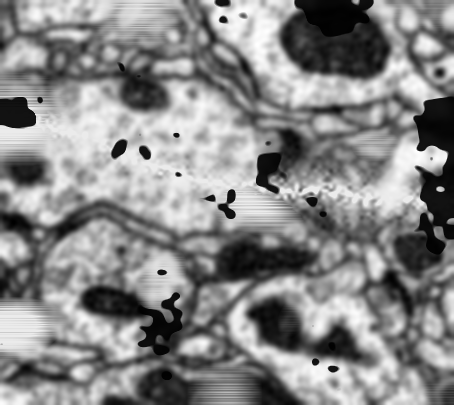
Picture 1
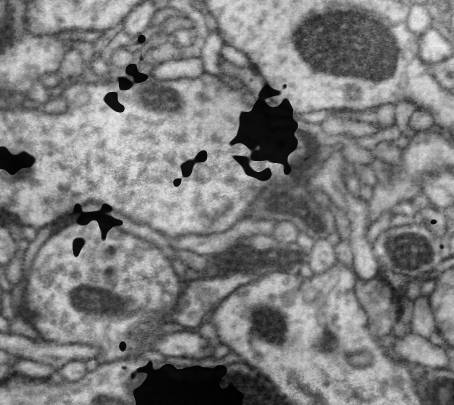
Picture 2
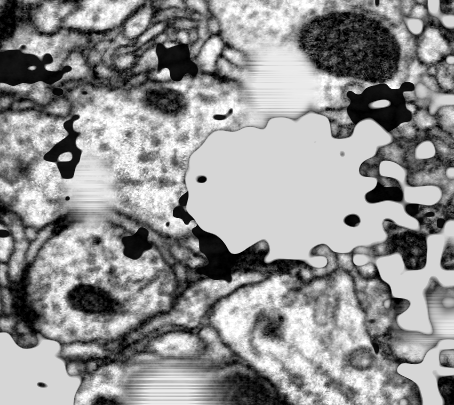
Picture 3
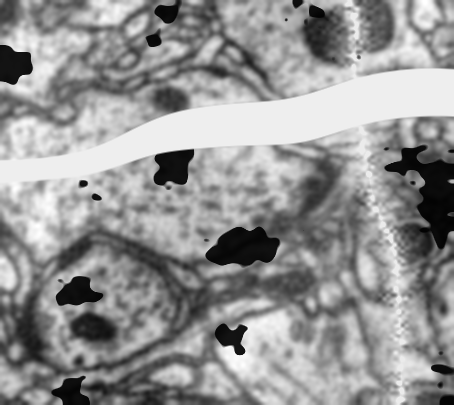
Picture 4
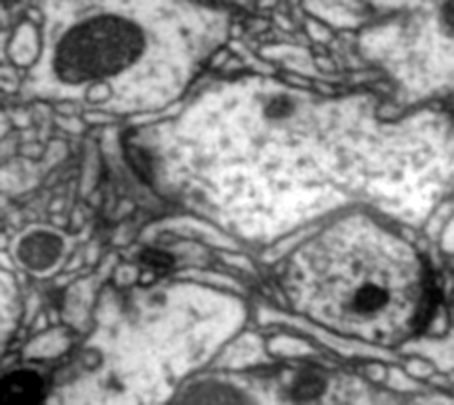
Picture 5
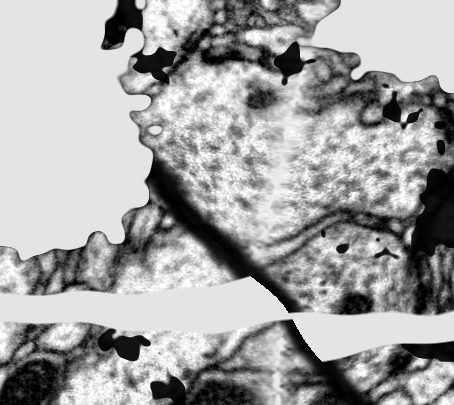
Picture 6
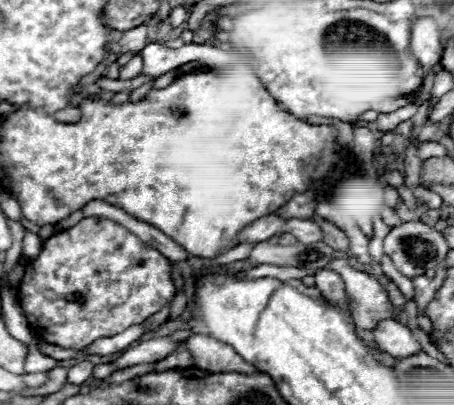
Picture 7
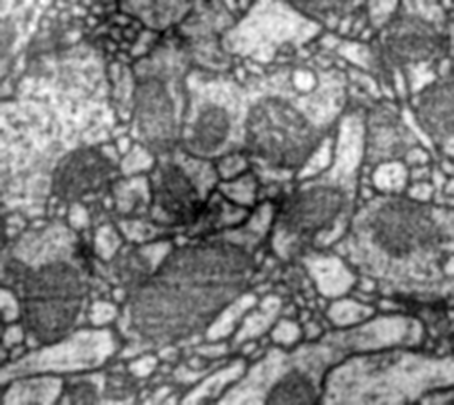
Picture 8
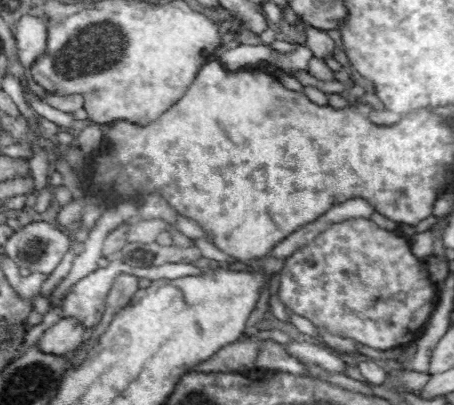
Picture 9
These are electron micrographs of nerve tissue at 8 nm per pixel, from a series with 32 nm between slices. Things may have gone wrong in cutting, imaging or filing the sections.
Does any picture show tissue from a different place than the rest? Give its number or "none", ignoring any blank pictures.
8

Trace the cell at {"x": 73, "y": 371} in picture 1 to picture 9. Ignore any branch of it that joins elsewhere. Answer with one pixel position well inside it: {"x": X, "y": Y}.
{"x": 368, "y": 370}

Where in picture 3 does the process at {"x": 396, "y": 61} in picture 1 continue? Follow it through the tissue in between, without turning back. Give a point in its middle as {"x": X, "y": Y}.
{"x": 312, "y": 33}

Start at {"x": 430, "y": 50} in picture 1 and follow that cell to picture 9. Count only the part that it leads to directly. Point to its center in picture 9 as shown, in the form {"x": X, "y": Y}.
{"x": 30, "y": 36}

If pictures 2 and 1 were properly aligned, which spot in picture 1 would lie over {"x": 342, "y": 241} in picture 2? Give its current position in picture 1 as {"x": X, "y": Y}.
{"x": 352, "y": 242}

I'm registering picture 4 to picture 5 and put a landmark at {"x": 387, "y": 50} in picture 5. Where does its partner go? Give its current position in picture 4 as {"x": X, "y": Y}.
{"x": 67, "y": 49}

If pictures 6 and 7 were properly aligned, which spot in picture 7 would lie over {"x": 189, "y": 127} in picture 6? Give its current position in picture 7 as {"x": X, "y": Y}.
{"x": 243, "y": 145}

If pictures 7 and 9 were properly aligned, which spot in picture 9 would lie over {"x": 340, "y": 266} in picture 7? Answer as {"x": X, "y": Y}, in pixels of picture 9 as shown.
{"x": 113, "y": 266}

